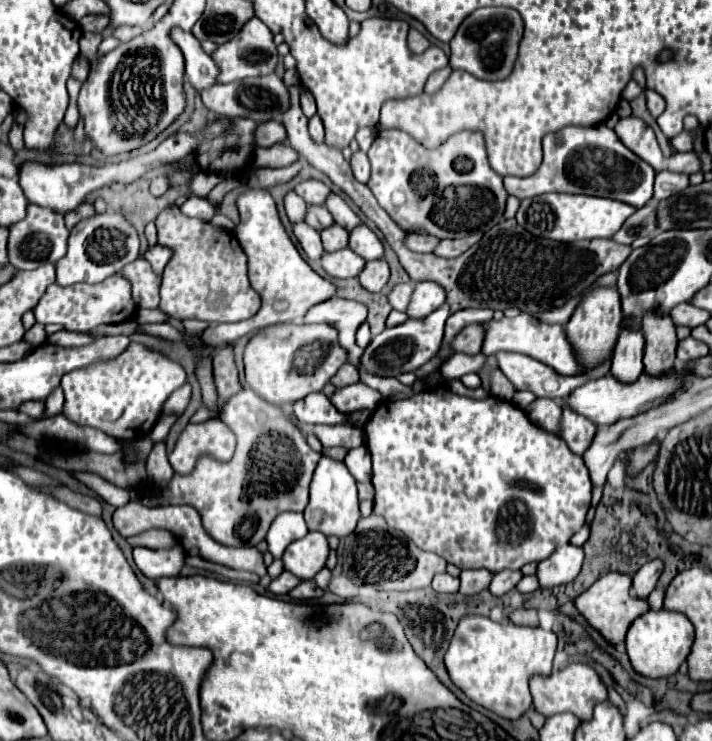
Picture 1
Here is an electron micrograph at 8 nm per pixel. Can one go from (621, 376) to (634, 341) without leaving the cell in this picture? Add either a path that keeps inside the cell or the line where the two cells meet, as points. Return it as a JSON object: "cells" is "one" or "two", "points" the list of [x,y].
{"cells":"one","points":[[629,359]]}

